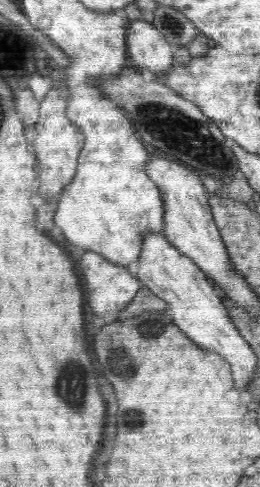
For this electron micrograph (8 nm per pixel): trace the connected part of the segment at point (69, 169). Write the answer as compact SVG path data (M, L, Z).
M52 89L41 102L39 117L36 124L36 137L30 143L38 157L38 167L40 177L37 181L39 184L38 194L44 199L58 197L62 194L63 189L74 179L80 158L80 151L84 145L84 134L80 129L67 117L68 99L60 95L58 89Z

